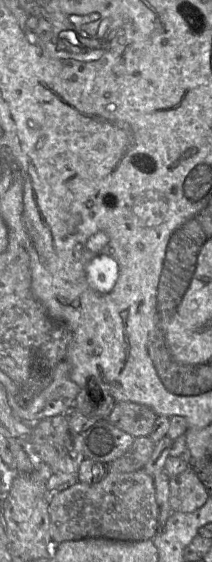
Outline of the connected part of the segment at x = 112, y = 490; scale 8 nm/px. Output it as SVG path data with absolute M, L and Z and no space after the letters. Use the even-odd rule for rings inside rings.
M164 436L143 469L128 473L108 472L98 483L78 481L68 489L49 496L52 542L58 545L87 538L129 542L152 540L158 532L159 515L153 477L164 470L173 441Z

